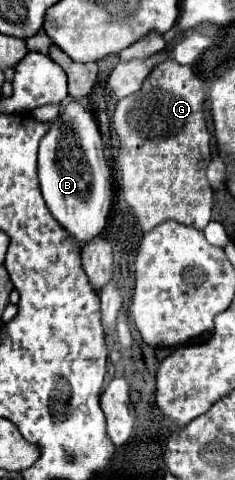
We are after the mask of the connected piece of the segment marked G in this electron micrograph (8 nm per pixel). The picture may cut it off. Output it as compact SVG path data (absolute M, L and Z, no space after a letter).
M174 59L160 63L144 81L142 89L126 99L120 99L114 111L114 129L120 137L118 169L122 177L122 193L126 203L134 209L138 225L144 233L162 221L174 219L194 229L204 229L210 223L212 213L212 189L206 181L206 165L210 159L210 135L202 115L204 89L202 81L186 65Z

